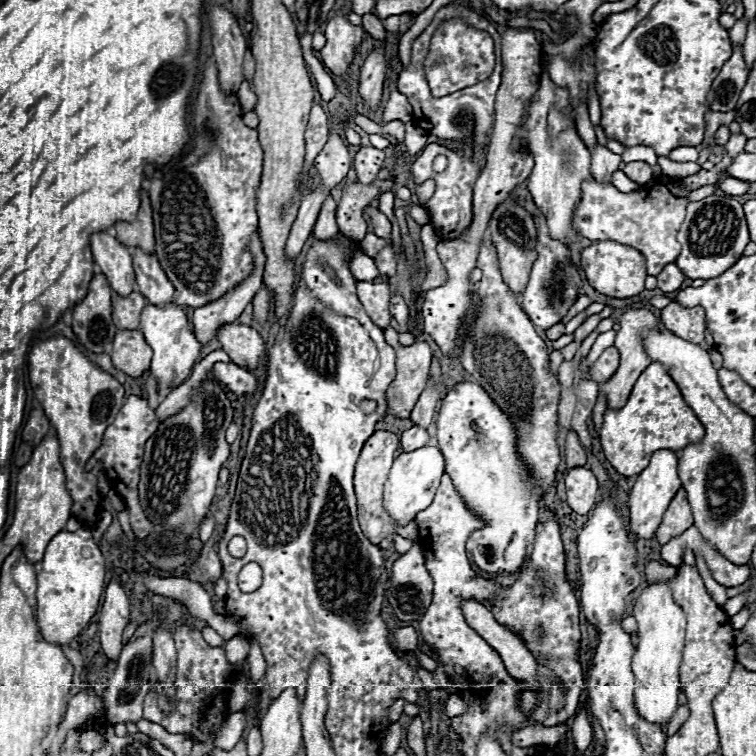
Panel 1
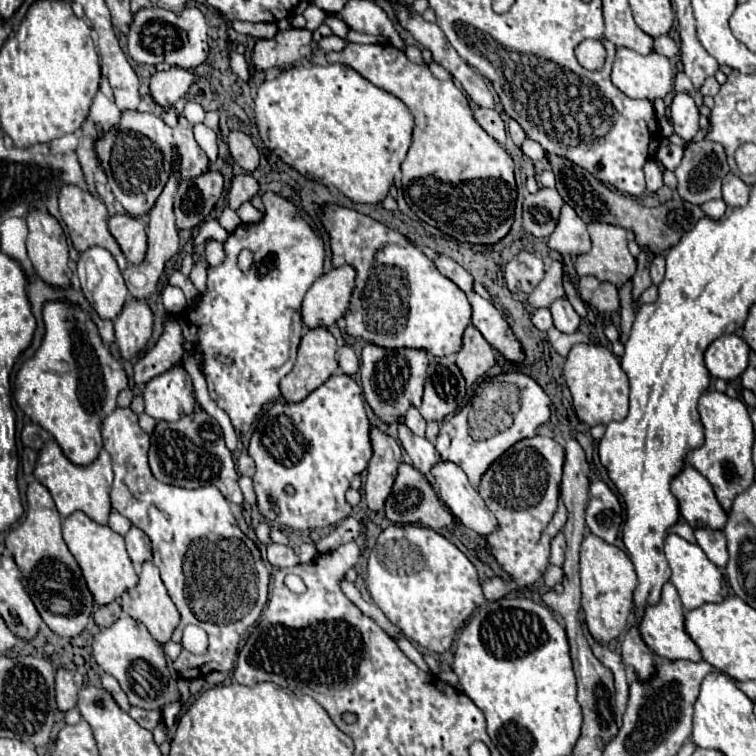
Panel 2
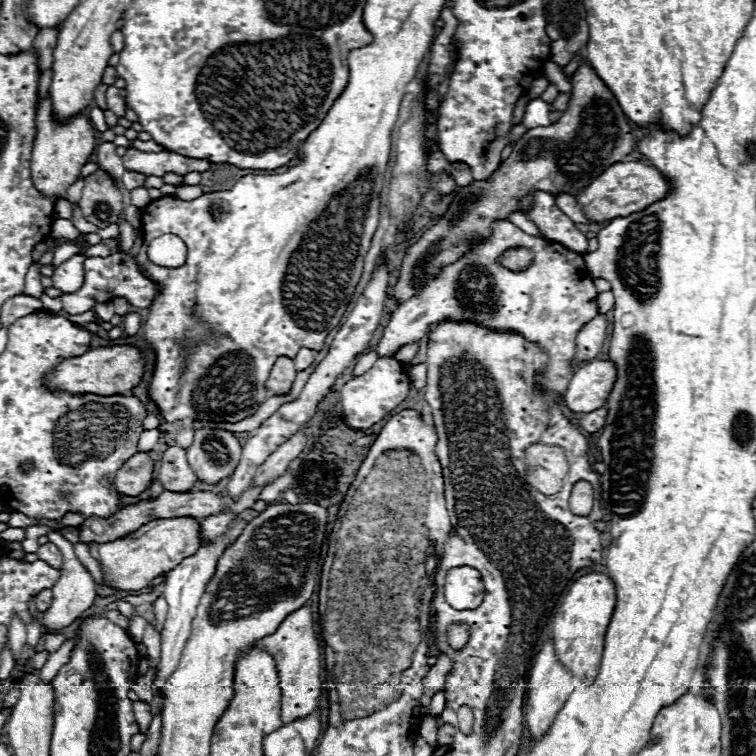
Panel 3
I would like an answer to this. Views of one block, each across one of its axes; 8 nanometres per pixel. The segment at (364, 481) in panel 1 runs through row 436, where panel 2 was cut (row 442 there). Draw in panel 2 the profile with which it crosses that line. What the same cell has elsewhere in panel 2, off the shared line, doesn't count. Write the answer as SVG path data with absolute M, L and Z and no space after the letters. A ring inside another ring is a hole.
M370 426L370 446L372 458L366 468L364 496L372 512L382 512L392 490L398 464L402 462L402 448L396 438L388 436L378 426Z

